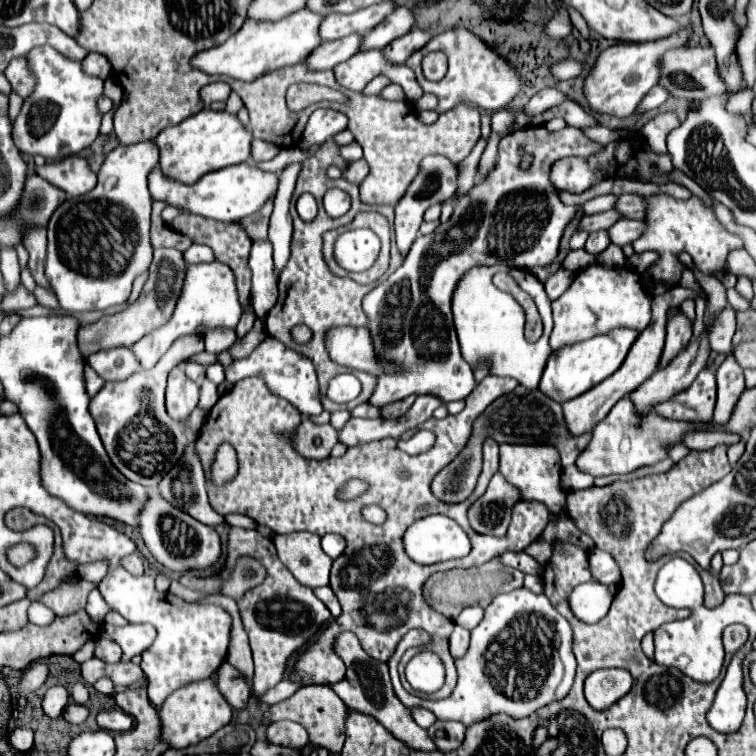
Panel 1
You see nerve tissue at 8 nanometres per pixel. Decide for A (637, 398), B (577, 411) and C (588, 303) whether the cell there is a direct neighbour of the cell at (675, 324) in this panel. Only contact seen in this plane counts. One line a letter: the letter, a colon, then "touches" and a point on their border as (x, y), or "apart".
A: touches (676, 355)
B: touches (663, 344)
C: apart

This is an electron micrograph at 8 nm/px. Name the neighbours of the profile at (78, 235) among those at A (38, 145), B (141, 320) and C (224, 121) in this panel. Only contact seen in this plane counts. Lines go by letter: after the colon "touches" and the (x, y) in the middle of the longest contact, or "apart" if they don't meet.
A: apart
B: touches (151, 260)
C: touches (158, 152)

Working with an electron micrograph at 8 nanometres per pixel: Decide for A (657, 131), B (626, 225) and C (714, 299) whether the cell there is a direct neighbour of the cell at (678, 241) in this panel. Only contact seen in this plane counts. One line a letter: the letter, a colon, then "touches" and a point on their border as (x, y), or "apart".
A: apart
B: touches (641, 234)
C: touches (702, 273)

